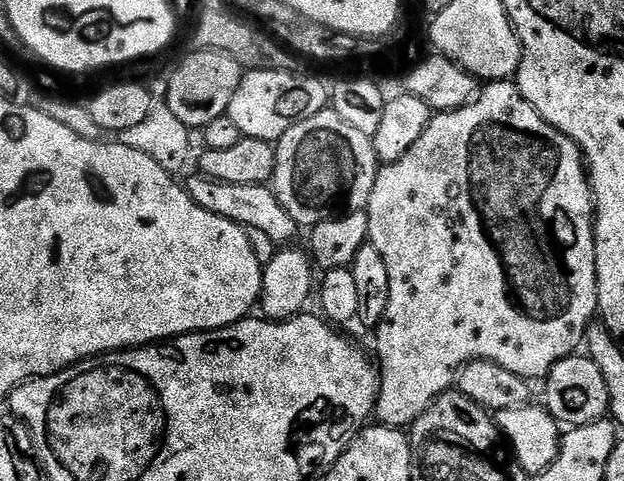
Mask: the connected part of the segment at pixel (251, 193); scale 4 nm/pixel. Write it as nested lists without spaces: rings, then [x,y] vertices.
[[[196,176],[190,182],[187,182],[187,189],[191,200],[199,204],[199,208],[207,208],[207,212],[215,212],[215,216],[223,216],[235,224],[246,228],[259,228],[278,247],[285,248],[297,238],[299,227],[297,222],[279,204],[277,193],[268,185],[260,186],[259,184],[227,184],[226,182],[216,182],[214,178]]]

